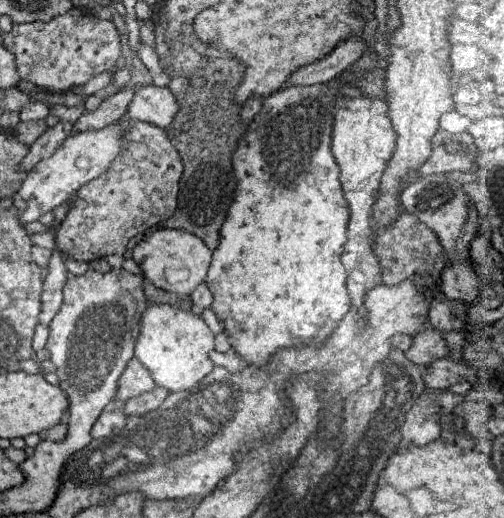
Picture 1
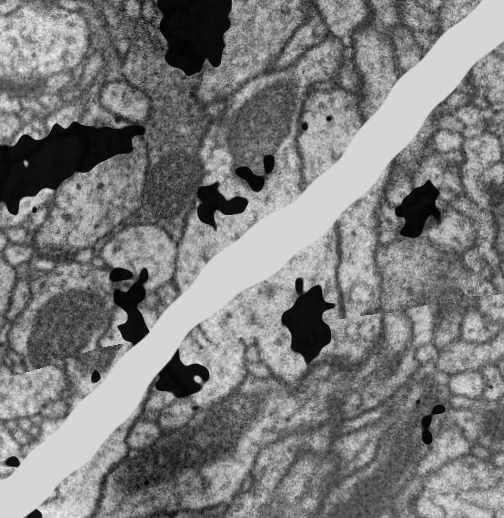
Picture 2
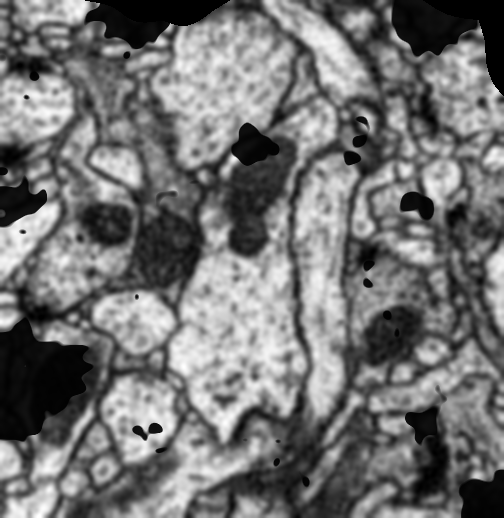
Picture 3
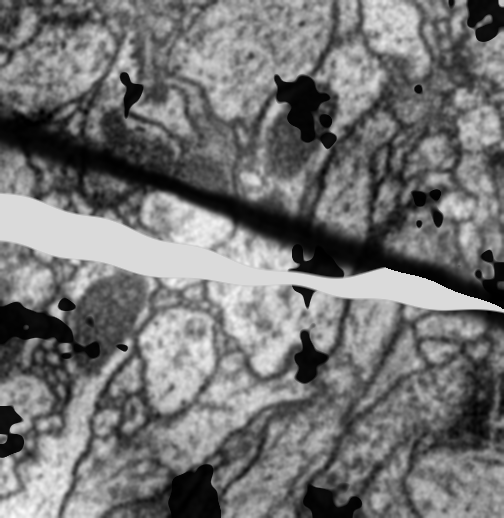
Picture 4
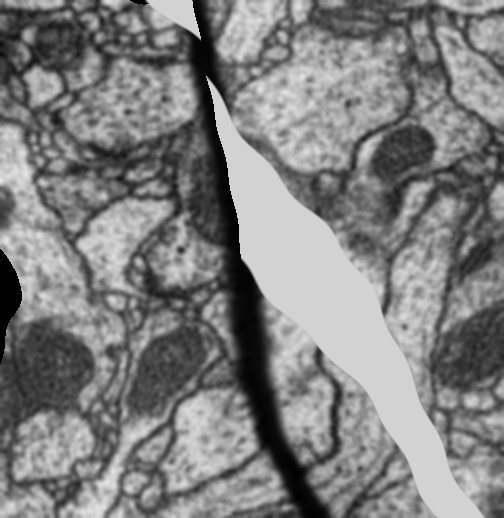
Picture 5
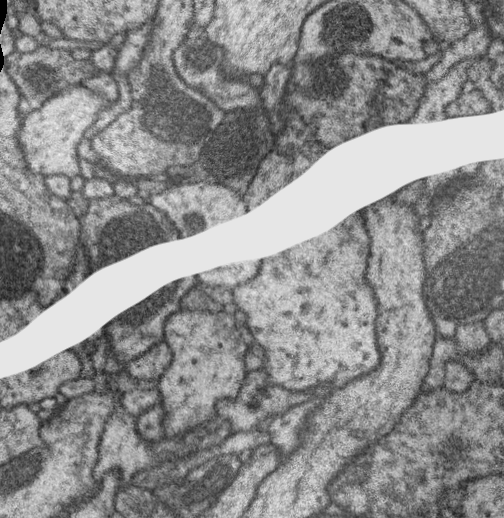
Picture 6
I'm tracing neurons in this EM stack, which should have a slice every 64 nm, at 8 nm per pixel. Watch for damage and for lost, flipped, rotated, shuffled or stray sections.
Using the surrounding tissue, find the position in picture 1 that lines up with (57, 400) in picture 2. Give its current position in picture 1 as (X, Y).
(54, 420)

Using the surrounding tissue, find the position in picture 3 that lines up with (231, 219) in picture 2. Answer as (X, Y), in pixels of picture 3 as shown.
(229, 283)

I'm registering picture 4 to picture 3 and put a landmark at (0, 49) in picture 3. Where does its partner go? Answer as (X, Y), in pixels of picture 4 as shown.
(37, 1)

